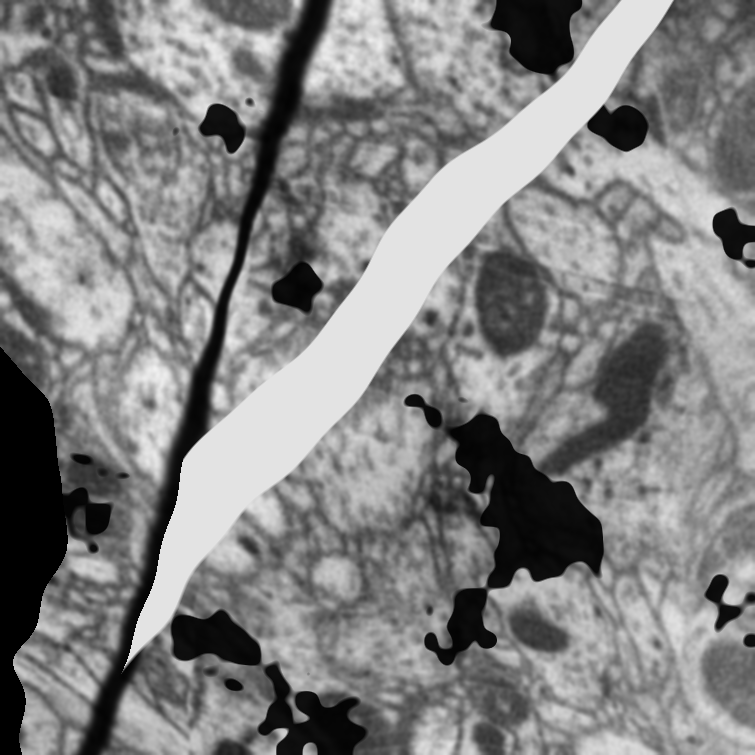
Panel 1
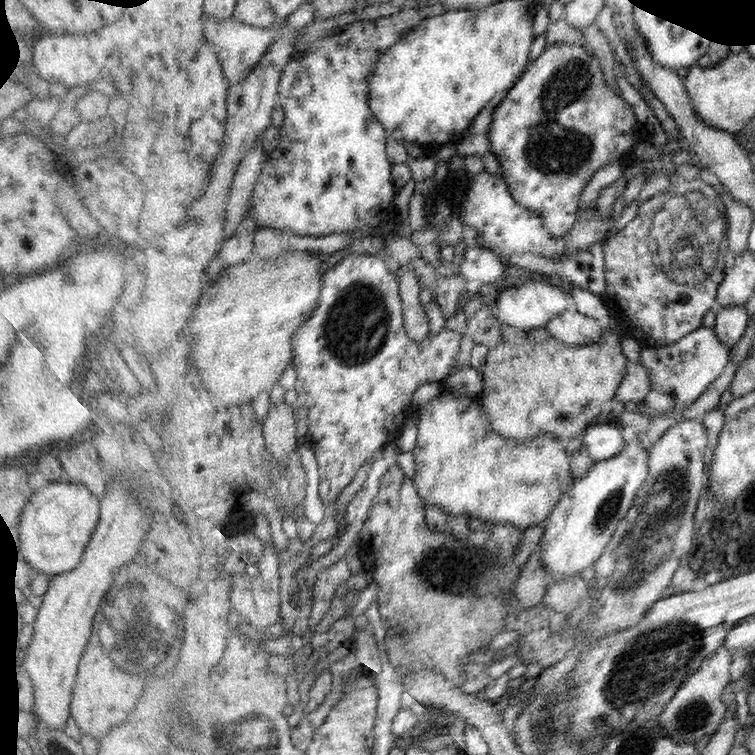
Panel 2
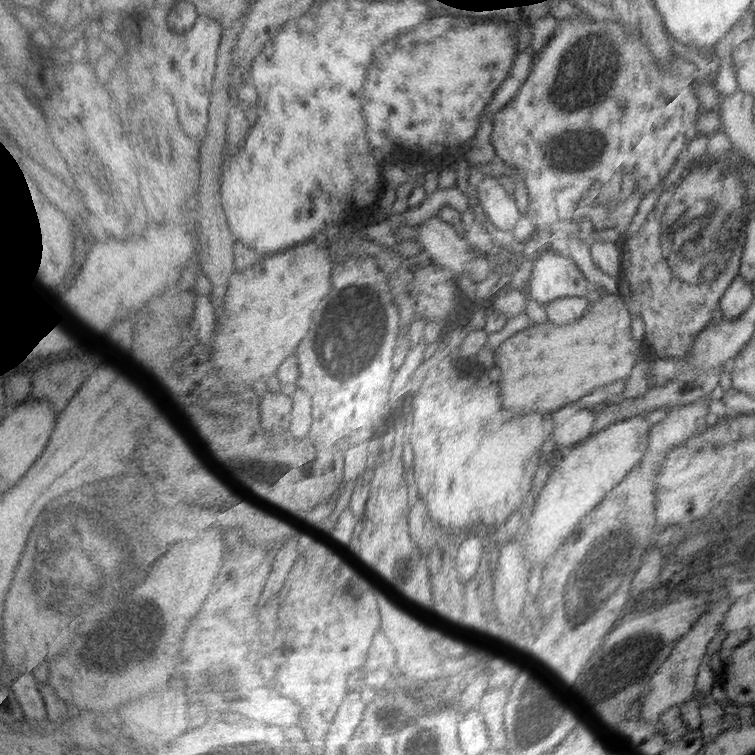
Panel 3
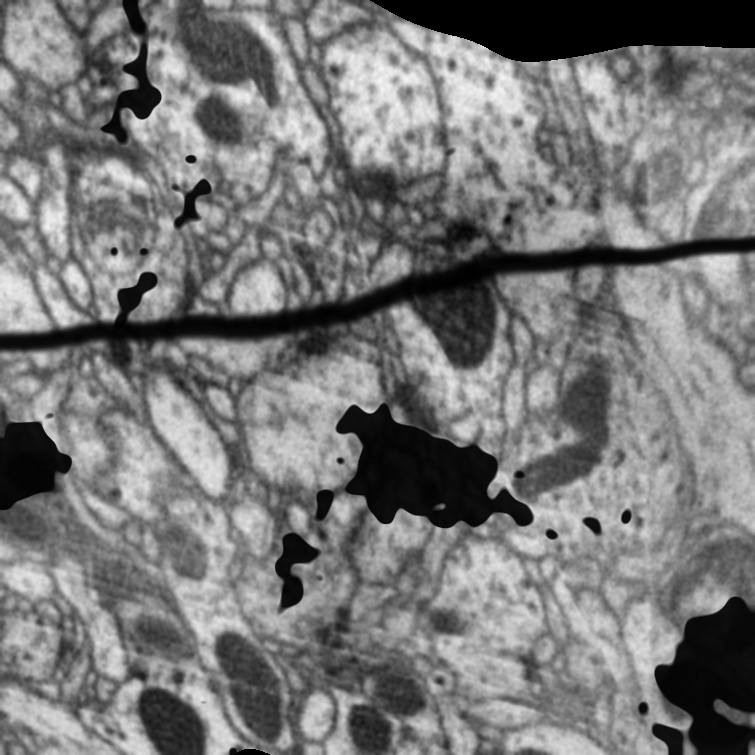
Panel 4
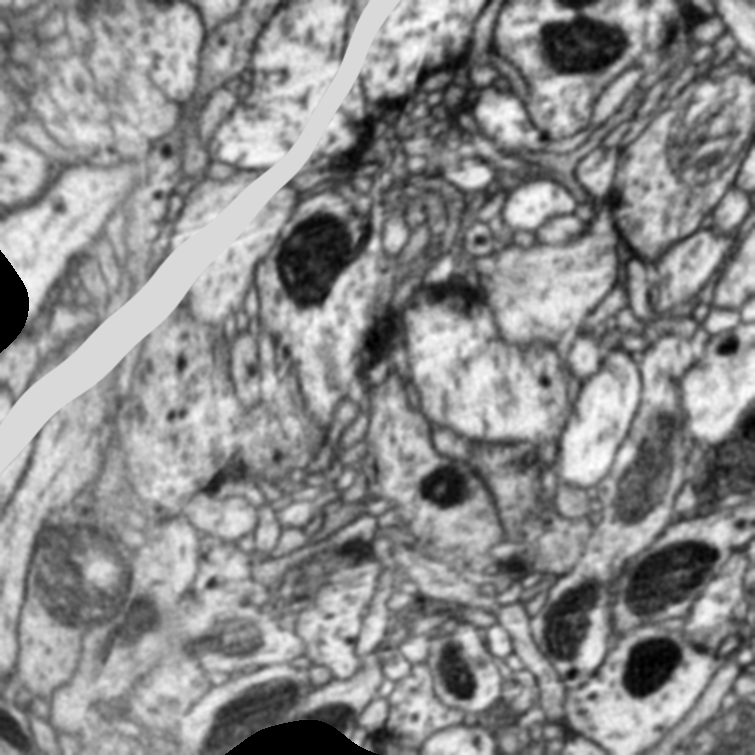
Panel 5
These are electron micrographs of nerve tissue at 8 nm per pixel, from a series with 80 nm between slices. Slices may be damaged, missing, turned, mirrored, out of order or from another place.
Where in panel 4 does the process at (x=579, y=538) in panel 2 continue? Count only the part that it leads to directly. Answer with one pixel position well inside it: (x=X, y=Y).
(x=176, y=420)

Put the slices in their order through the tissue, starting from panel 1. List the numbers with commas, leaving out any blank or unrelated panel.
1, 4, 3, 5, 2

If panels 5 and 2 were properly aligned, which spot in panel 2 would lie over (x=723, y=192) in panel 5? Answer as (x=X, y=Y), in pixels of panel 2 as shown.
(x=719, y=295)

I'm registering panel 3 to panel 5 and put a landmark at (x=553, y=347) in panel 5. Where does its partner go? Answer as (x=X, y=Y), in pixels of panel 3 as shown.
(x=543, y=423)

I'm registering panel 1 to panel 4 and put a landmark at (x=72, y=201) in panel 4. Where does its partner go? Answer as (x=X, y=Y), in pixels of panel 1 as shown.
(x=94, y=130)

